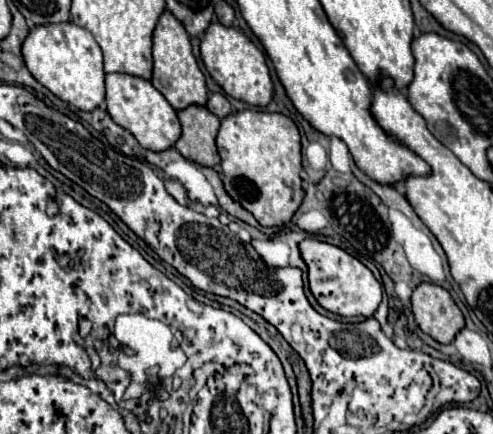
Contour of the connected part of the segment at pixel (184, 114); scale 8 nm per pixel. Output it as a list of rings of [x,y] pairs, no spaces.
[[[191,105],[177,111],[181,121],[181,137],[175,149],[189,161],[203,167],[219,169],[219,155],[215,149],[215,135],[219,131],[221,119],[209,113],[203,105]]]

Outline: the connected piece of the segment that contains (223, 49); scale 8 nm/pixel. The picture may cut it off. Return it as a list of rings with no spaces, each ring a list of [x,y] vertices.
[[[211,23],[201,37],[201,59],[211,73],[211,77],[223,87],[223,91],[235,99],[241,99],[245,103],[263,107],[271,101],[273,95],[273,83],[267,69],[267,59],[261,49],[255,47],[255,43],[235,27],[225,27],[221,23]]]

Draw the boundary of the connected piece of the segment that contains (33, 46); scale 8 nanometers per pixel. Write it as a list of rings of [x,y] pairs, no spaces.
[[[71,21],[35,25],[29,29],[21,53],[29,73],[61,101],[67,101],[81,111],[91,111],[103,103],[105,99],[103,55],[97,41],[87,29]]]

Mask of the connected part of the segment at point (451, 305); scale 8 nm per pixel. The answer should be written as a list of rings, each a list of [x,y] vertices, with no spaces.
[[[419,283],[411,295],[411,307],[419,329],[439,343],[451,343],[465,325],[463,313],[449,291],[435,283]]]

